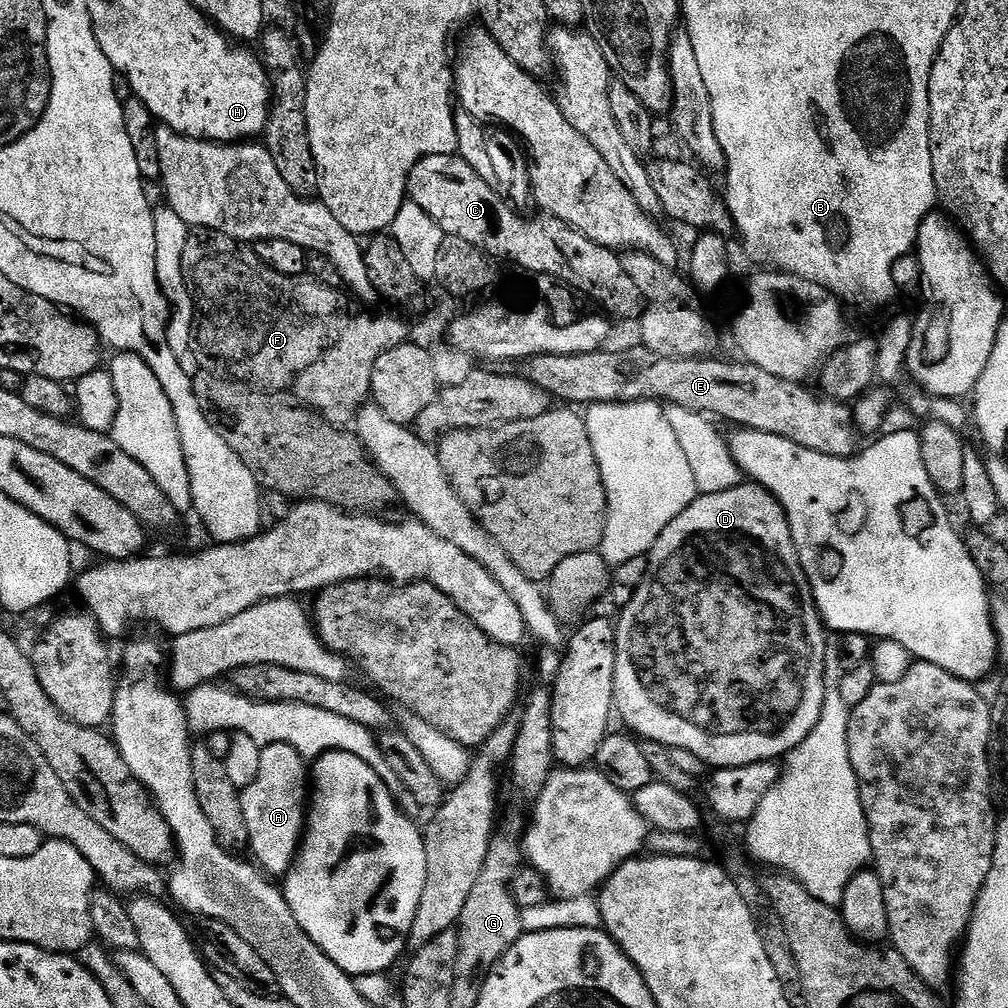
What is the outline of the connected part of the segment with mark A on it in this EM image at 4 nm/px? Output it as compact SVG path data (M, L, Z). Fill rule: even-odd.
M265 744L260 749L258 774L250 786L242 789L240 794L242 814L246 814L246 830L248 831L248 848L253 852L255 863L269 877L283 878L292 869L299 852L306 827L306 809L310 804L310 768L303 756L289 744Z

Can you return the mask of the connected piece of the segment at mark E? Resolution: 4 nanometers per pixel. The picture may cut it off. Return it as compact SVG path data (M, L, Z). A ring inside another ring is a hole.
M643 346L625 352L608 351L577 356L534 356L523 365L522 372L530 382L568 406L630 404L634 400L667 402L712 418L721 416L732 426L778 434L818 454L847 458L857 455L861 447L862 433L856 427L853 409L845 401L812 393L803 383L766 374L766 370L753 364L731 364L721 358L666 358Z

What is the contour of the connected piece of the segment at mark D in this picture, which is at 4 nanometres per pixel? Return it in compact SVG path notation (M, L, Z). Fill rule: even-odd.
M741 482L736 488L724 493L697 495L696 501L682 510L682 514L678 514L678 518L674 518L666 530L662 530L647 558L648 576L642 582L638 594L634 594L631 602L619 613L620 620L616 624L614 708L619 719L621 716L637 737L665 744L668 750L690 750L690 754L698 754L698 758L702 758L705 766L716 770L741 768L747 764L761 764L764 760L775 761L787 757L806 739L810 730L816 728L820 715L824 713L826 646L830 636L824 627L824 619L820 617L810 582L802 570L802 562L798 558L798 550L788 525L788 515L780 503L761 484L755 482Z

